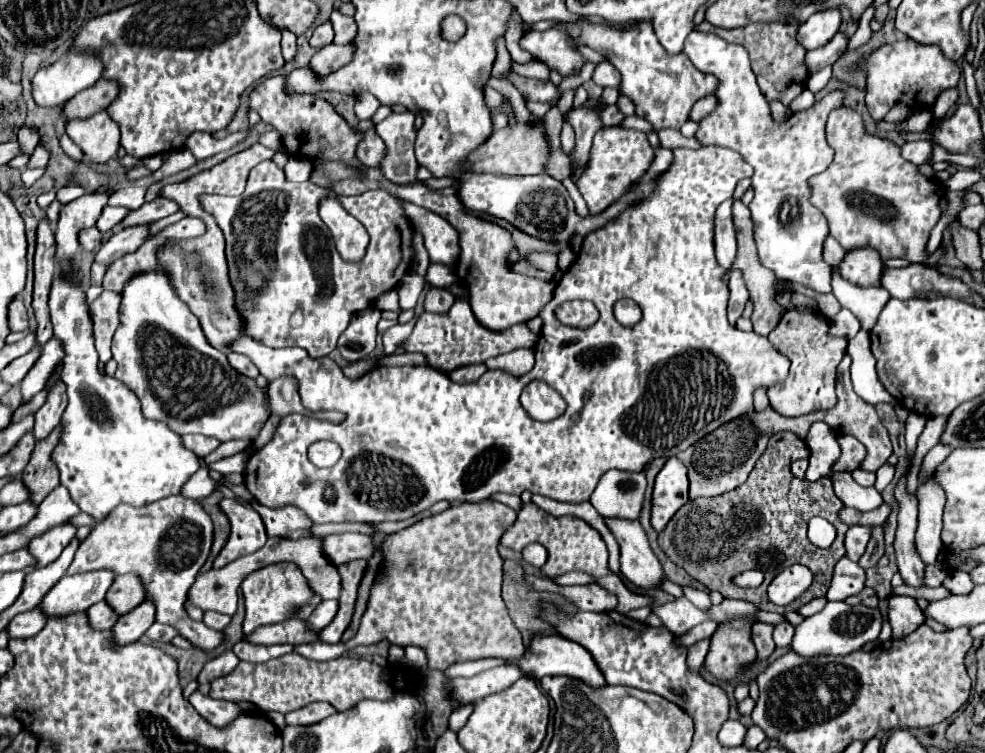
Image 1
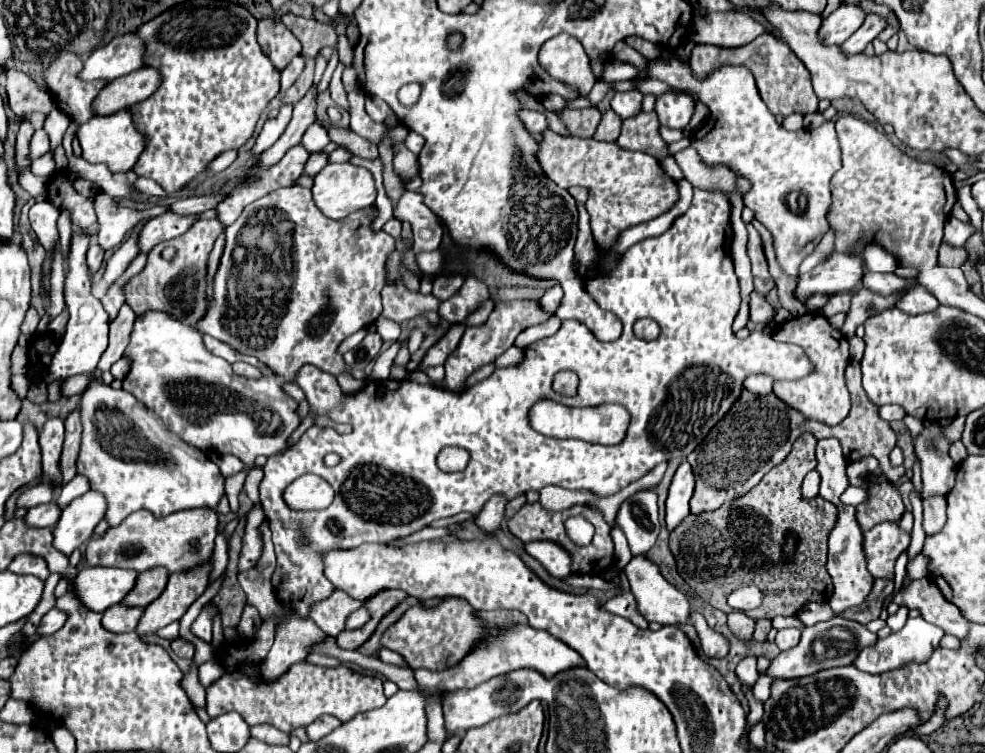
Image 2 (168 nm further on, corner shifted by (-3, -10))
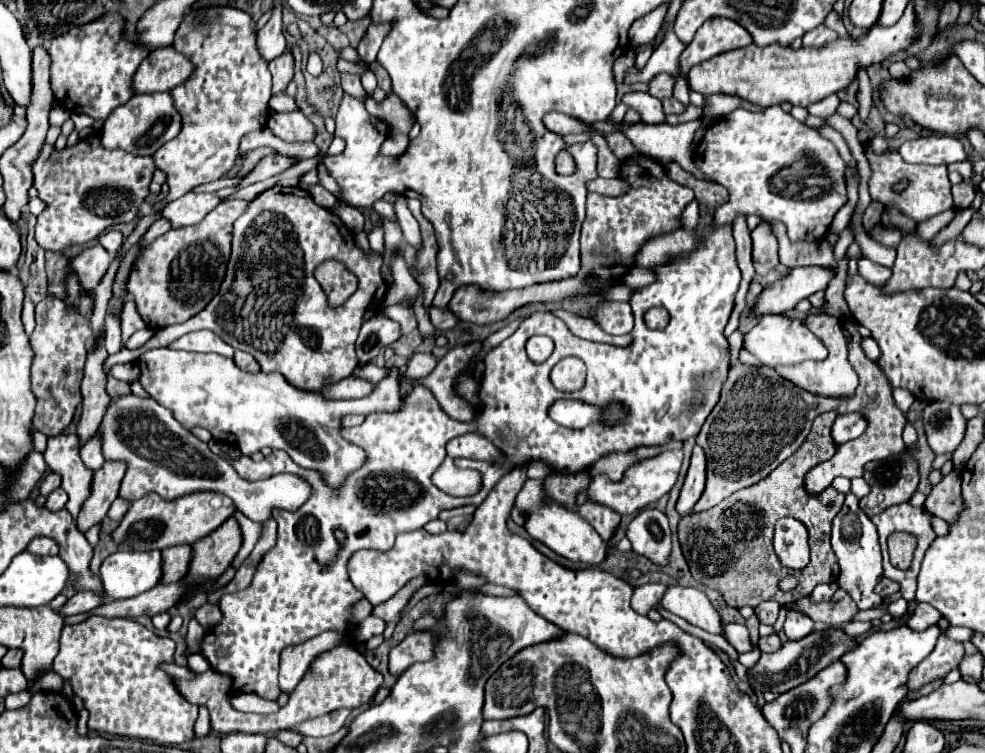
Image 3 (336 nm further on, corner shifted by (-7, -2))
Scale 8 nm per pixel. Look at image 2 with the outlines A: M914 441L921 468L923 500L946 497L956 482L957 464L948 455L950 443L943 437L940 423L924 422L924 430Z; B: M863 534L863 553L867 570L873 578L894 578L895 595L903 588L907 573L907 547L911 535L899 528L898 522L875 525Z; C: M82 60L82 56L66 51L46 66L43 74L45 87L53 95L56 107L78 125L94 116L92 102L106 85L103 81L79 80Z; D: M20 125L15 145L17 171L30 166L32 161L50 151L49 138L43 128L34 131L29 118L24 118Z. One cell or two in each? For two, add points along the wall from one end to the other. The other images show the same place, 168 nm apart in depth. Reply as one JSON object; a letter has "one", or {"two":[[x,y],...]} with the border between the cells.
{"A":"one","B":{"two":[[906,549],[894,561],[892,568],[893,576]]},"C":"one","D":{"two":[[34,131],[29,140],[28,157],[30,162]]}}

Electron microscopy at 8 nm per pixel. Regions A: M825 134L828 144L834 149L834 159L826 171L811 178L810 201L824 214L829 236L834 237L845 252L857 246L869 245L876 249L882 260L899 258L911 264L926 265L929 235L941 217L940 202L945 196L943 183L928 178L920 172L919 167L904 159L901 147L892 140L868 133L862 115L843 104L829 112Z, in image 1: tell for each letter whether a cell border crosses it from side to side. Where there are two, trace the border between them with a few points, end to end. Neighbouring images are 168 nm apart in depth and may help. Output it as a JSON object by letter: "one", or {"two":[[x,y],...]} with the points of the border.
{"A":"one"}

